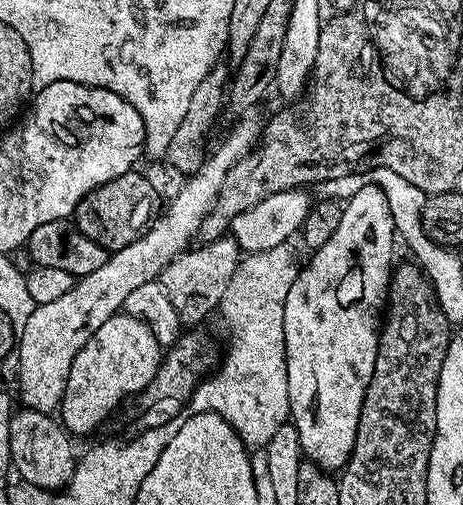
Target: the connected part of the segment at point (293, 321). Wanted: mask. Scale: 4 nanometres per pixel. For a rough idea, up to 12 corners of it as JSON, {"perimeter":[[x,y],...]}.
{"perimeter":[[383,189],[287,293],[291,422],[328,473],[355,445],[395,266]]}

